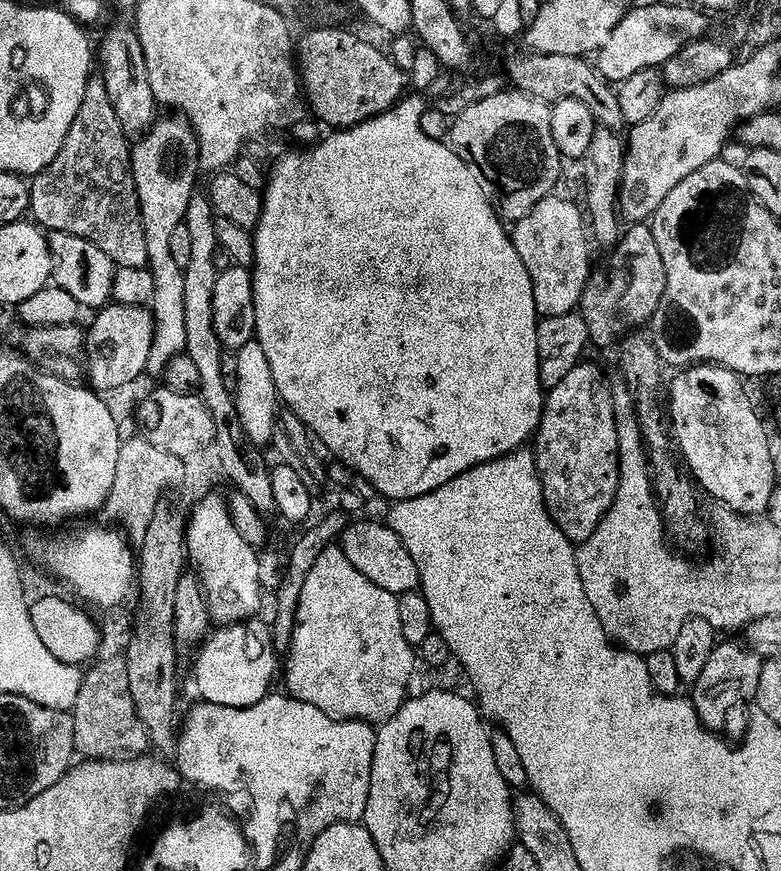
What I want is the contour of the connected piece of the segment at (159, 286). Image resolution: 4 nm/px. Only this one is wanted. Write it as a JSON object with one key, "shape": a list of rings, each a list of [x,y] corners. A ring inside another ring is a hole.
{"shape":[[[168,114],[165,120],[164,117],[157,119],[152,130],[132,144],[132,173],[146,230],[147,268],[154,274],[154,298],[150,311],[156,317],[157,325],[156,341],[150,350],[149,377],[163,377],[170,362],[186,352],[186,278],[184,269],[174,262],[170,241],[174,230],[188,219],[188,207],[194,195],[192,187],[196,184],[199,168],[200,139],[186,116]],[[176,151],[180,151],[181,158],[188,164],[180,164],[177,168],[168,164],[172,152]]]}

